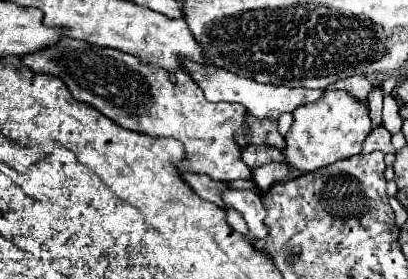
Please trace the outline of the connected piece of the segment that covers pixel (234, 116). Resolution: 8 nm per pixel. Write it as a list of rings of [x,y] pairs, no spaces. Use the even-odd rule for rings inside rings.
[[[63,37],[47,49],[21,57],[21,63],[33,73],[59,77],[77,101],[95,107],[125,129],[179,139],[185,147],[185,159],[179,161],[179,171],[209,175],[215,181],[251,177],[251,169],[241,161],[241,147],[233,141],[233,135],[245,129],[245,123],[241,121],[241,113],[245,113],[243,105],[209,103],[199,85],[181,69],[171,75],[161,67],[141,63],[129,53],[97,47],[71,37]]]

